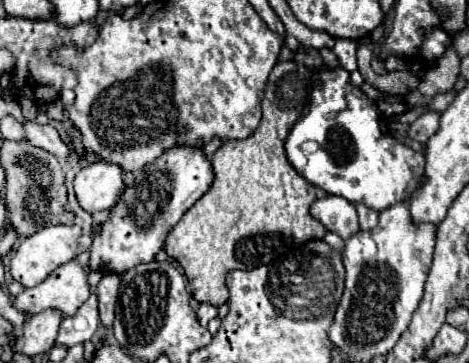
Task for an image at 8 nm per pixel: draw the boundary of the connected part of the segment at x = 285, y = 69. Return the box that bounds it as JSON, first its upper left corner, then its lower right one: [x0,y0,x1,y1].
[165,60,327,308]

